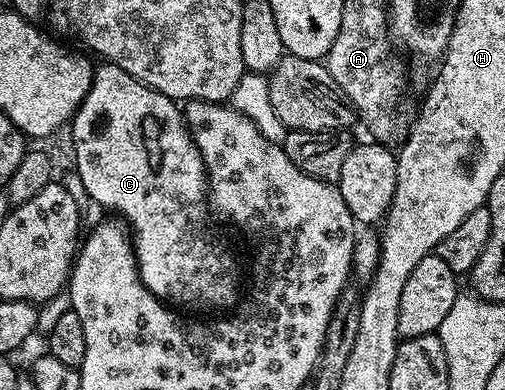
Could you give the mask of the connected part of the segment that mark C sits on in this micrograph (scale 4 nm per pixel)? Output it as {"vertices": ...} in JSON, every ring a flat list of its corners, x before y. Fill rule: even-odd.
{"vertices":[[102,62,95,67,90,89,74,113,69,132,74,139,73,167,80,182,84,182,86,195,124,221,132,237,134,257,138,259,138,273,147,290,163,304,178,310,199,308,202,314,222,314,233,309,240,300,240,292,238,296,234,289,234,264,210,229,212,209,208,203,206,167,190,137,183,109,132,78,120,66]]}

